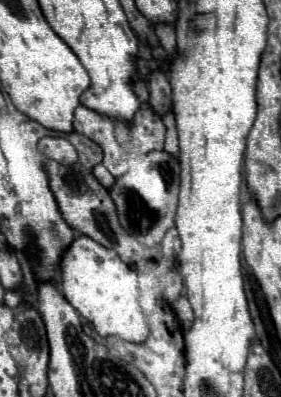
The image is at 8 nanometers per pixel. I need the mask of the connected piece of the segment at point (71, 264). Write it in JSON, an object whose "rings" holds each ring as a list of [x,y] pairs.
{"rings":[[[78,234],[60,260],[60,292],[96,328],[100,336],[118,336],[128,342],[142,342],[148,336],[148,322],[138,304],[140,288],[136,272],[120,256],[92,238]]]}

